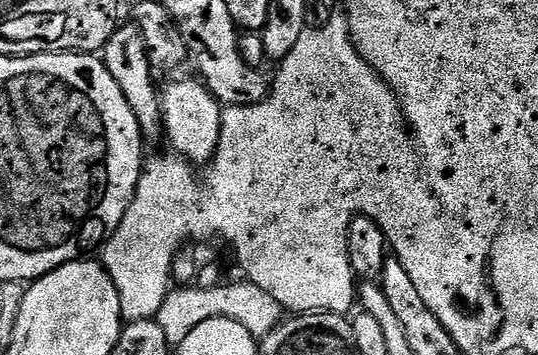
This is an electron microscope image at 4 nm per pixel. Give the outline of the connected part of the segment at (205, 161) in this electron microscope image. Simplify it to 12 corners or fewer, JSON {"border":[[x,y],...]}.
{"border":[[202,80],[162,86],[165,135],[195,167],[215,160],[224,106]]}

